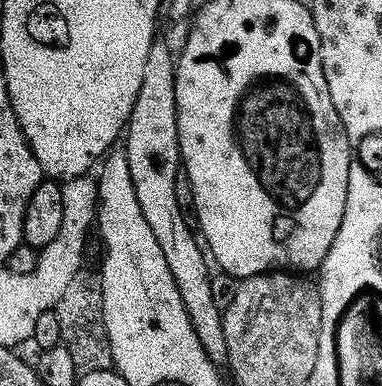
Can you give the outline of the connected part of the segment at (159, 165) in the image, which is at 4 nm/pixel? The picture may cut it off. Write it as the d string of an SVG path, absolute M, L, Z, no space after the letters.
M155 42L151 50L147 50L147 63L143 66L143 86L139 86L139 98L135 98L135 106L123 133L123 151L127 166L131 166L135 198L139 198L139 206L143 209L143 218L147 218L147 226L155 230L155 239L163 250L163 258L167 258L171 278L175 278L175 286L179 286L179 298L183 298L183 306L187 306L191 326L195 326L195 334L199 334L199 342L203 342L210 358L214 362L221 362L226 359L227 342L223 338L221 325L223 309L215 306L211 294L211 264L194 229L184 220L178 199L175 198L176 172L183 166L181 147L177 141L176 73L174 49L172 52L167 45Z

